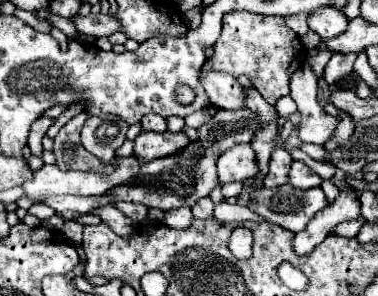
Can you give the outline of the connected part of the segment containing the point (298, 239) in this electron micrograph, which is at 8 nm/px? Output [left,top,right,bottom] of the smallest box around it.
[294,190,360,254]

